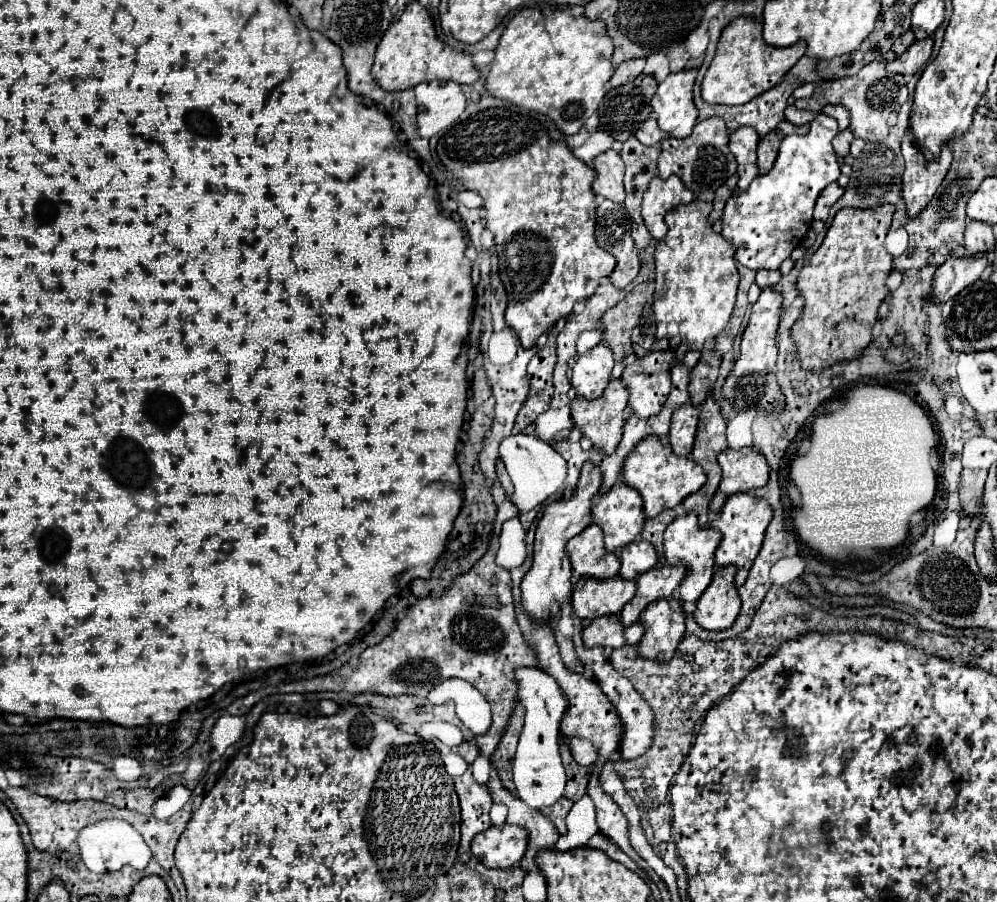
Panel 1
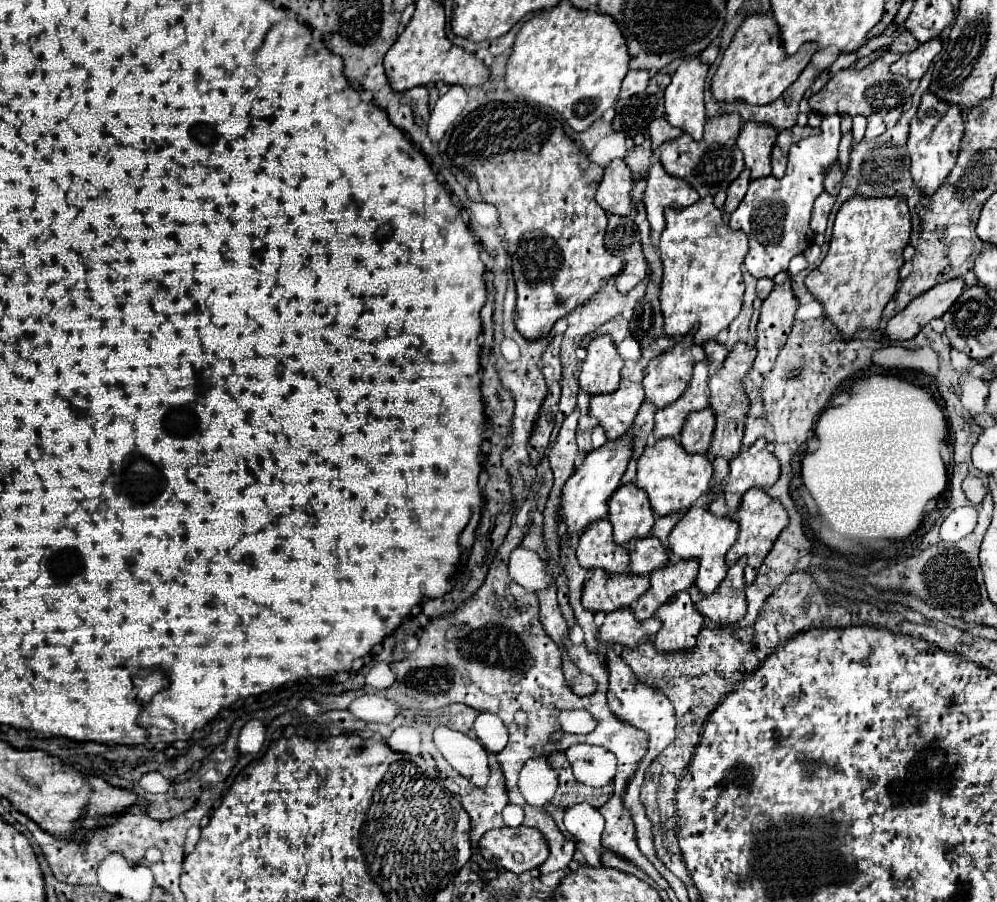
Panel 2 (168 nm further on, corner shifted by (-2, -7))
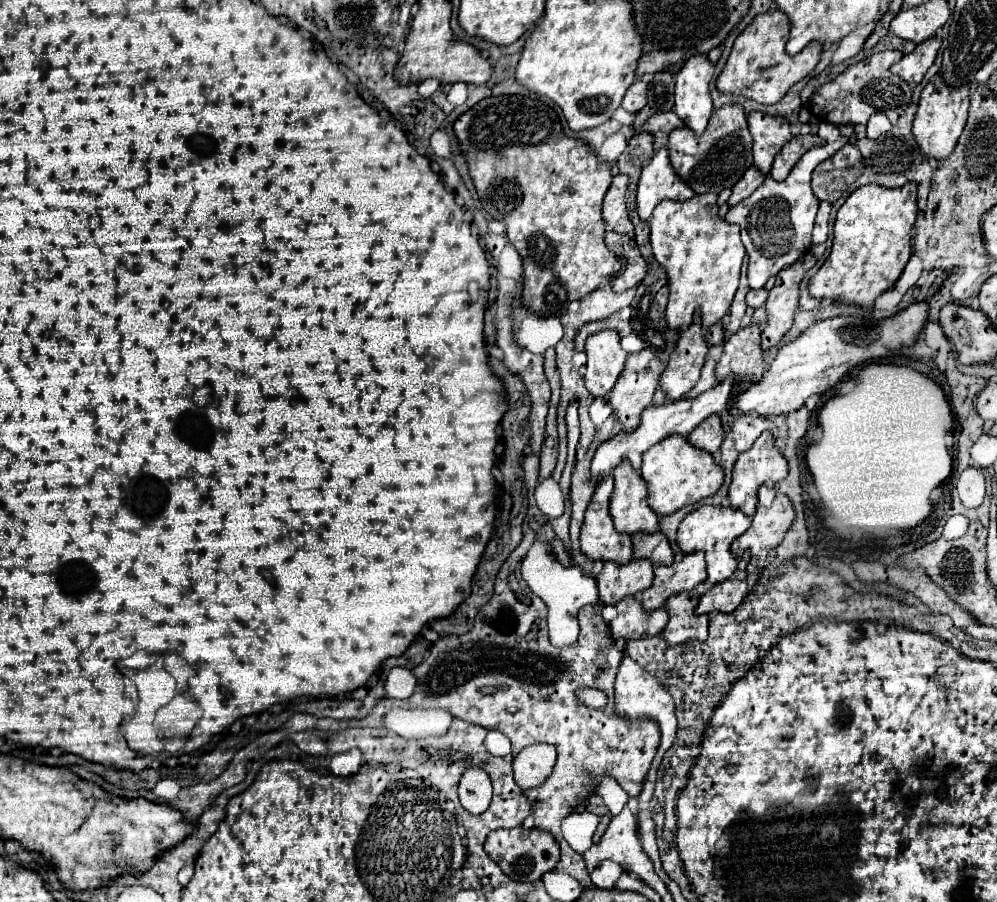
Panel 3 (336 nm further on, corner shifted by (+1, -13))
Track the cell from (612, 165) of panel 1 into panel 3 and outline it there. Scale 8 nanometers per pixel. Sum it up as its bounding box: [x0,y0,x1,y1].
[602,174,634,234]

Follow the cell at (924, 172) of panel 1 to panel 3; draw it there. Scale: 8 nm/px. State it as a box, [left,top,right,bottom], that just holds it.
[912,76,968,160]

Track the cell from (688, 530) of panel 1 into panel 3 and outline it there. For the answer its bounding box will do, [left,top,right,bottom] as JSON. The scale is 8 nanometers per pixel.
[676,506,750,584]

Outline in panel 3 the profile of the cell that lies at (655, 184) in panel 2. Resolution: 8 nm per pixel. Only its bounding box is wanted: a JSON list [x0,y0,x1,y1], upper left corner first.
[638,148,694,222]

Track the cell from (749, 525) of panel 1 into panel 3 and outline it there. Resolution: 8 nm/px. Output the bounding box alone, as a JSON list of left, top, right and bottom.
[730,484,794,574]

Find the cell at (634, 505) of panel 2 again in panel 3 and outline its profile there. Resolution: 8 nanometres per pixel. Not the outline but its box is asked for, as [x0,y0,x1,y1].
[610,464,658,536]

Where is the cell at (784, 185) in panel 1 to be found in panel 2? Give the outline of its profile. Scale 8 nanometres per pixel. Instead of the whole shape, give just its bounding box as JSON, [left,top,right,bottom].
[729,116,841,278]

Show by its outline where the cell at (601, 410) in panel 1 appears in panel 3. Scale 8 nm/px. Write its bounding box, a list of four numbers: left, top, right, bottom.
[606,350,664,432]

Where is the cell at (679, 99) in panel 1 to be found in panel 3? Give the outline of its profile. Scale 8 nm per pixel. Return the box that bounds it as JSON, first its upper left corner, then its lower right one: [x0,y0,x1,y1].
[674,56,714,136]

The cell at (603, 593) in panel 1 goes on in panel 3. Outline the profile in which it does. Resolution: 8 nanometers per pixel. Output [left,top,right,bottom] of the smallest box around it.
[596,560,654,606]

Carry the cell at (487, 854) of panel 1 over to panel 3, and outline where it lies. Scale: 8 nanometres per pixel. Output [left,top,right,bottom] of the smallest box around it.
[484,828,560,882]

